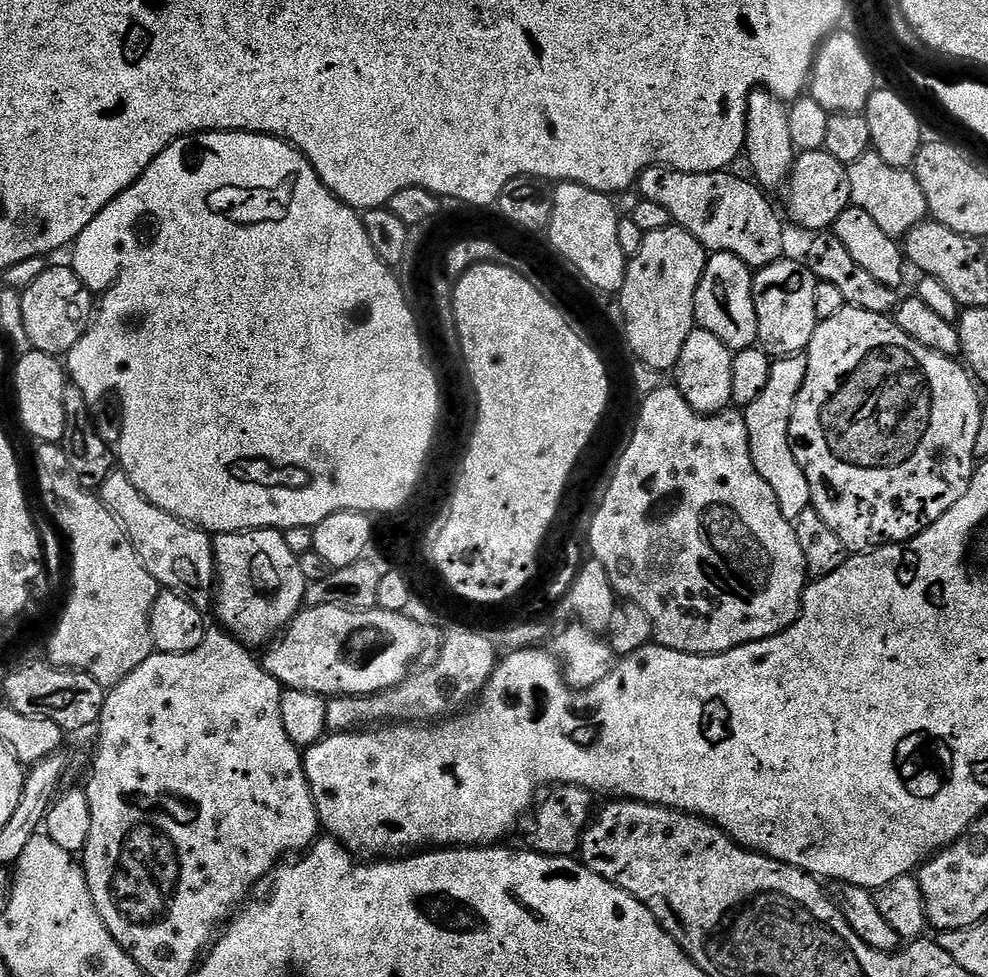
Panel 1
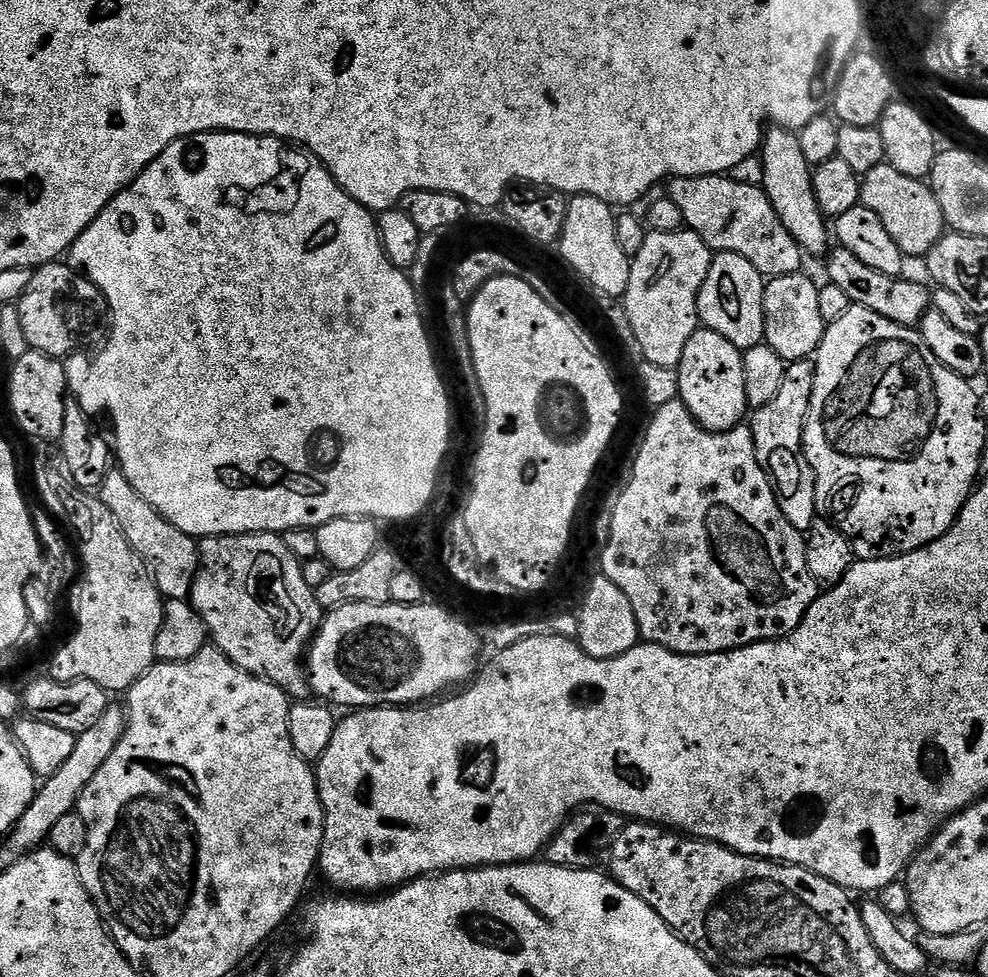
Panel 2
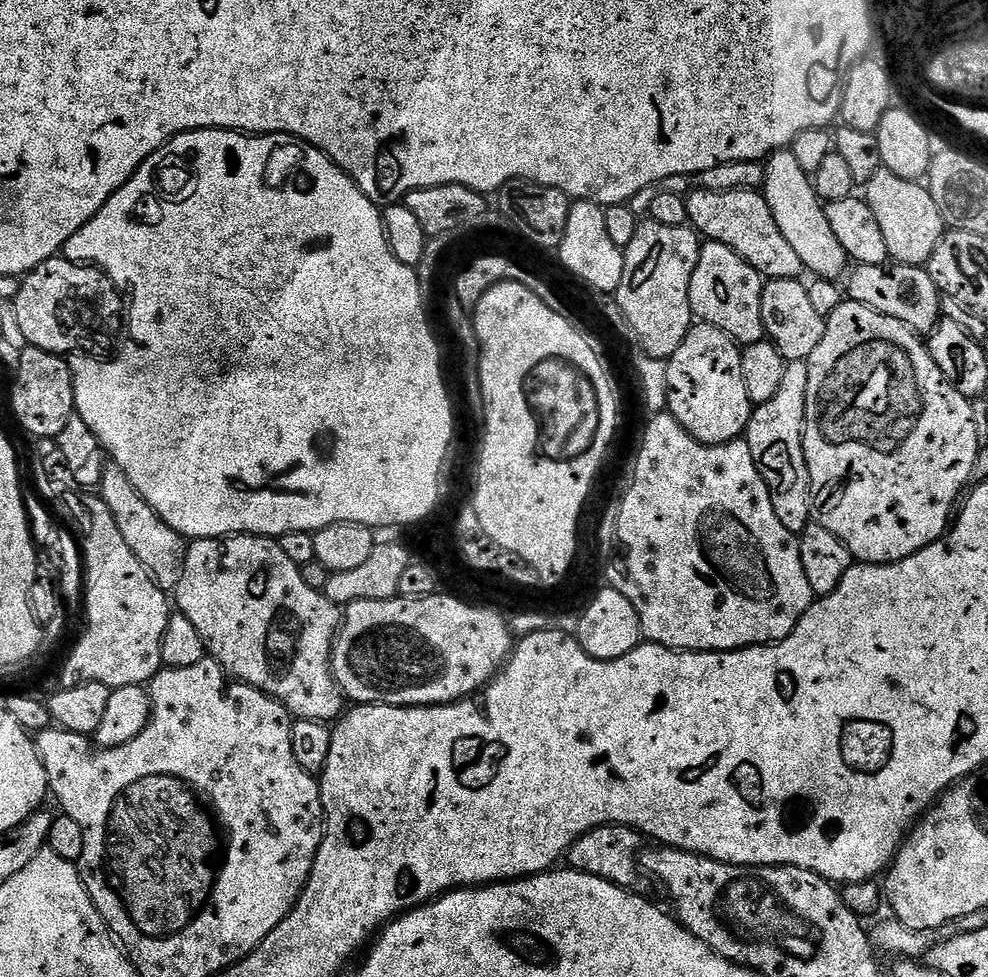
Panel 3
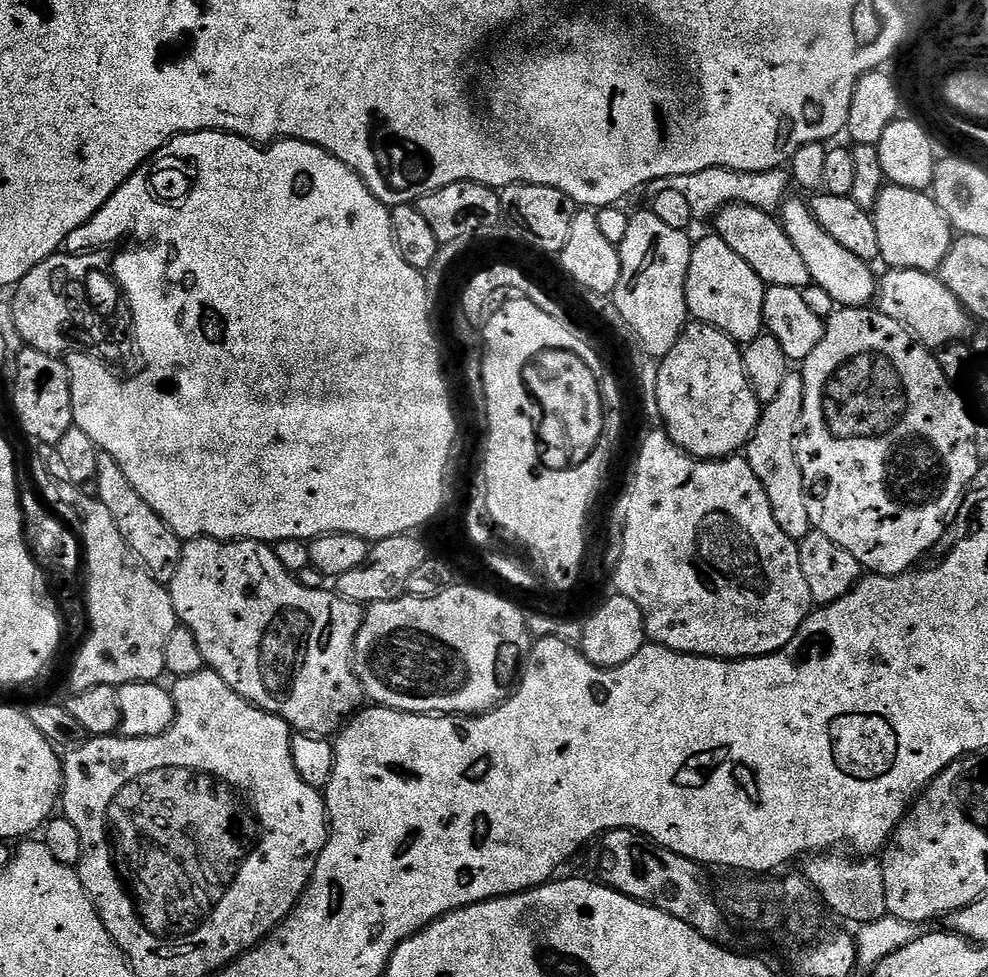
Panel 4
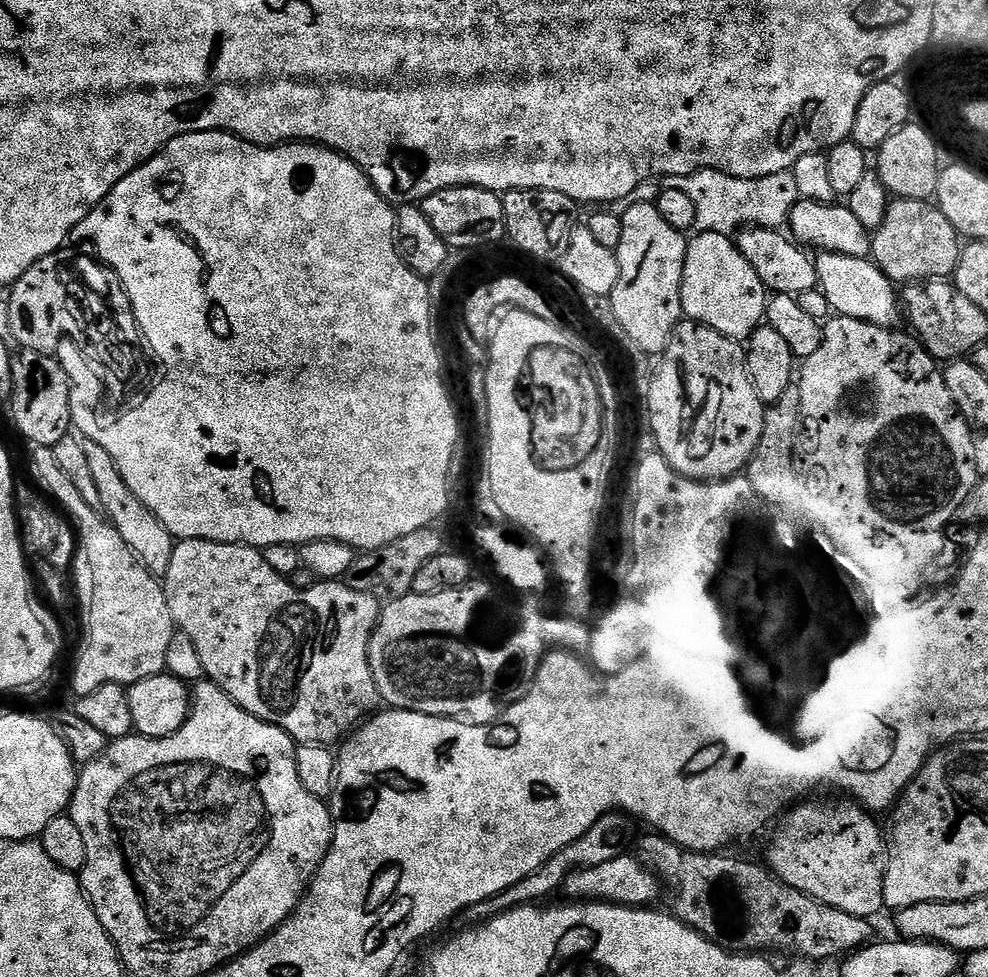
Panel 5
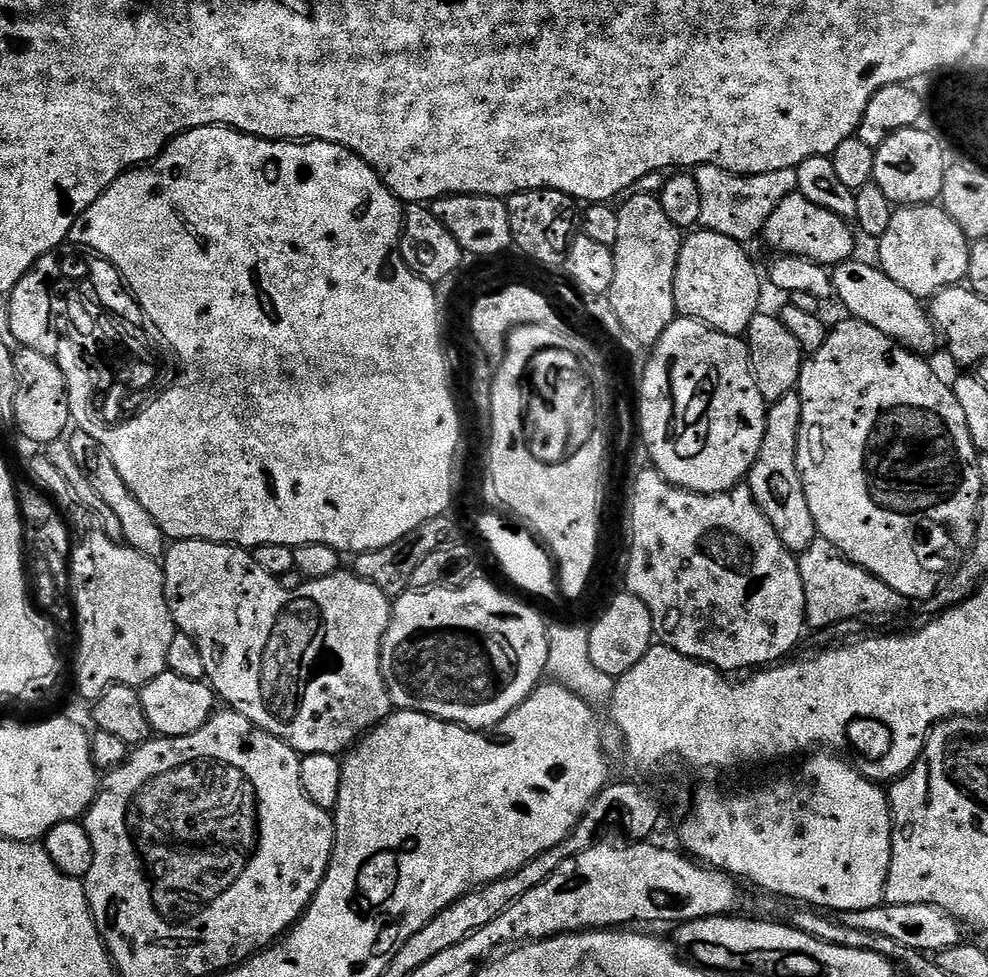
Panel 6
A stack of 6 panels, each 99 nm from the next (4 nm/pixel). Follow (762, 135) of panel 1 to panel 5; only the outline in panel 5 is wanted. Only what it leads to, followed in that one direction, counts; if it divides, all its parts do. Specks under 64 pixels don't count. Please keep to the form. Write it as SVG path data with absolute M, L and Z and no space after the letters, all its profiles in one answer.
M820 252L815 257L818 291L830 302L836 316L858 318L879 328L895 329L902 320L902 300L898 288L871 259L850 258L837 252Z

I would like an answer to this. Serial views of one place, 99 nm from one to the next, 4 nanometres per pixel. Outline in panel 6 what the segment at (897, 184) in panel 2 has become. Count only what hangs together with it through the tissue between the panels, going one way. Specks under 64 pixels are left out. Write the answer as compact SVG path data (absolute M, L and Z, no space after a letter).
M936 204L900 206L890 218L890 227L878 241L879 267L902 290L921 298L937 296L944 288L957 287L967 277L970 266L970 241L967 234Z

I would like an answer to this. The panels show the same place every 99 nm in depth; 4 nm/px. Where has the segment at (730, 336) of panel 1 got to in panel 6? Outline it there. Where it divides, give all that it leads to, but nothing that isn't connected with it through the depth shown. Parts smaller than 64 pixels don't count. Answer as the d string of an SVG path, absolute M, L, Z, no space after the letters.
M696 230L683 237L674 274L674 302L681 317L700 320L728 336L743 337L747 333L750 322L761 311L760 276L744 248L747 247L741 241L726 238L726 234Z

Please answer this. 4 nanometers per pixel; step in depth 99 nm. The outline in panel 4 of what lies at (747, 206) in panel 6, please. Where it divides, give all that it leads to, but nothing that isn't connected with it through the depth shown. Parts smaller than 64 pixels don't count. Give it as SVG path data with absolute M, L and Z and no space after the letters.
M715 168L714 170L698 170L698 174L682 174L681 176L651 180L648 183L646 192L649 197L663 194L666 190L674 190L678 194L684 195L686 203L692 211L693 221L700 222L700 220L711 221L721 210L731 204L745 204L746 206L754 206L763 212L779 213L780 209L784 206L786 199L784 191L787 190L788 184L790 188L790 176L784 168L771 168L765 172L739 172L738 170L730 170L729 168Z

